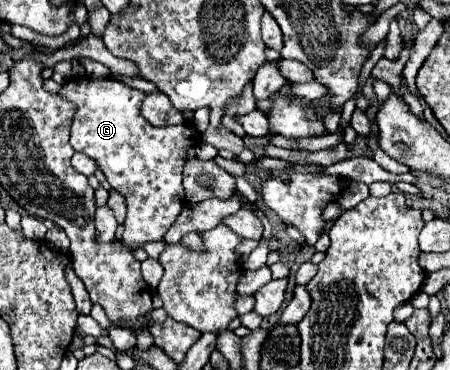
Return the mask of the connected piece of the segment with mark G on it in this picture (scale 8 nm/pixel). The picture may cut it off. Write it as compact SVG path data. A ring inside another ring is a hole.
M74 78L62 84L58 94L78 108L70 126L72 148L94 158L110 186L126 198L128 216L122 242L138 248L136 244L162 240L184 204L184 148L198 144L200 132L188 124L168 128L152 126L140 114L146 94L126 86L122 80Z

